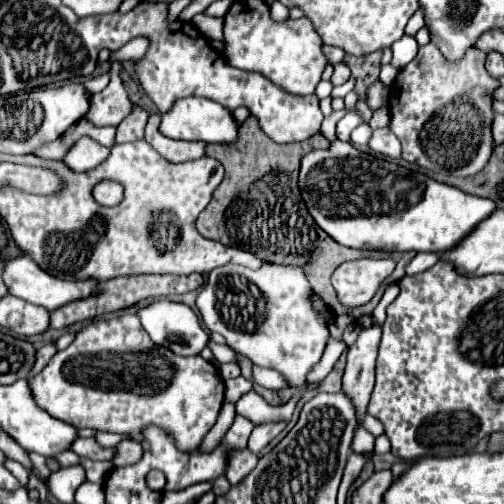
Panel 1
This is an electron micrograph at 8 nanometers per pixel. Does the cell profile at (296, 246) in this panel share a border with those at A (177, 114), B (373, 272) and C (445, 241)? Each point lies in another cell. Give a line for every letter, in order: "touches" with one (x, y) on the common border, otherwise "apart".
A: touches (227, 143)
B: touches (338, 300)
C: touches (313, 217)

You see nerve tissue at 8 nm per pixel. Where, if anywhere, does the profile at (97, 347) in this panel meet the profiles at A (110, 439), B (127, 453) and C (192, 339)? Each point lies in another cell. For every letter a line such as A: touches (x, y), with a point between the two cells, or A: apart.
A: touches (113, 432)
B: touches (133, 439)
C: touches (160, 344)

